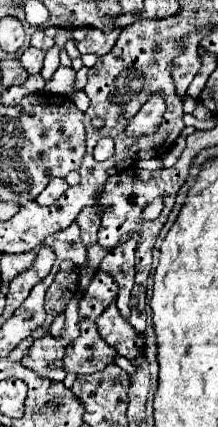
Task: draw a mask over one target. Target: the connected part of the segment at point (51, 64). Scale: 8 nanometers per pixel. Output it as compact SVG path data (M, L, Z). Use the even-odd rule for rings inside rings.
M59 32L59 36L55 38L57 42L55 42L55 46L51 48L51 50L47 50L47 56L45 56L45 64L43 64L43 70L41 70L41 76L45 78L45 80L49 80L51 76L53 76L53 72L59 68L59 54L61 54L61 50L63 50L63 44L65 44L65 40L69 38L69 32Z

